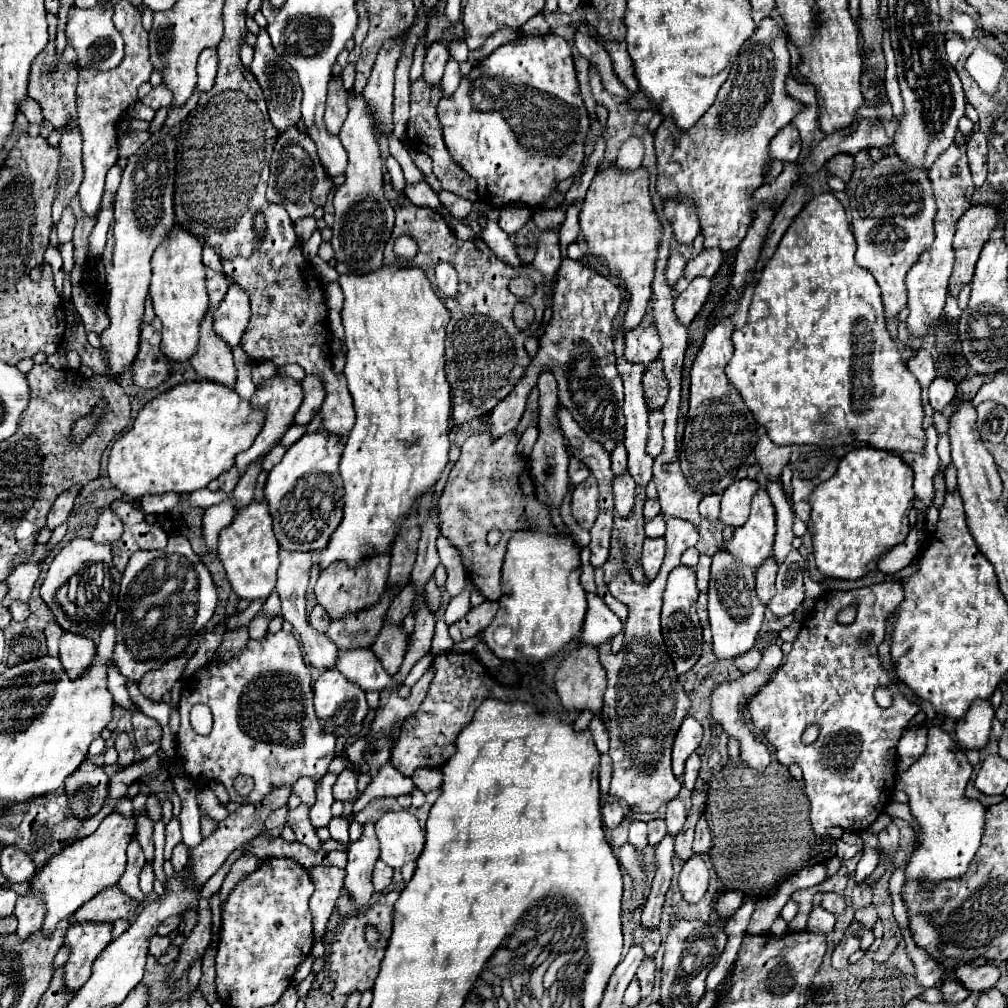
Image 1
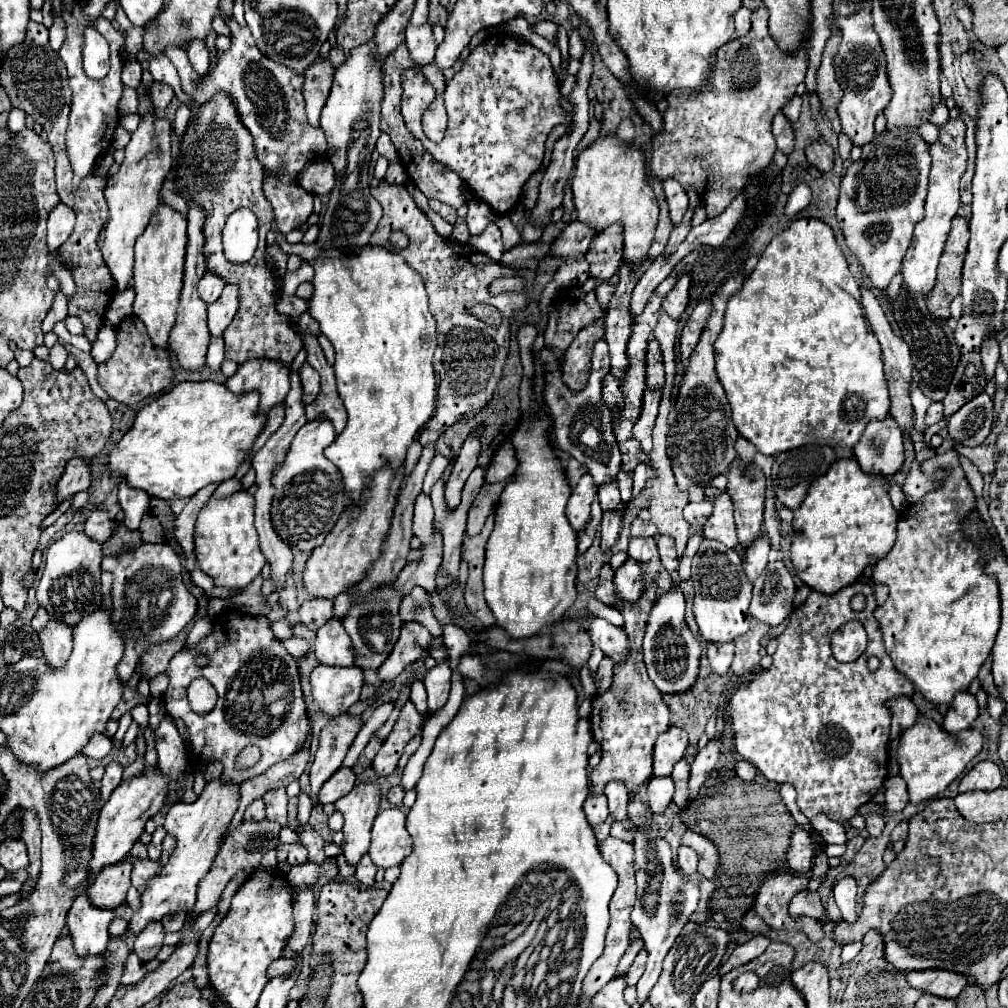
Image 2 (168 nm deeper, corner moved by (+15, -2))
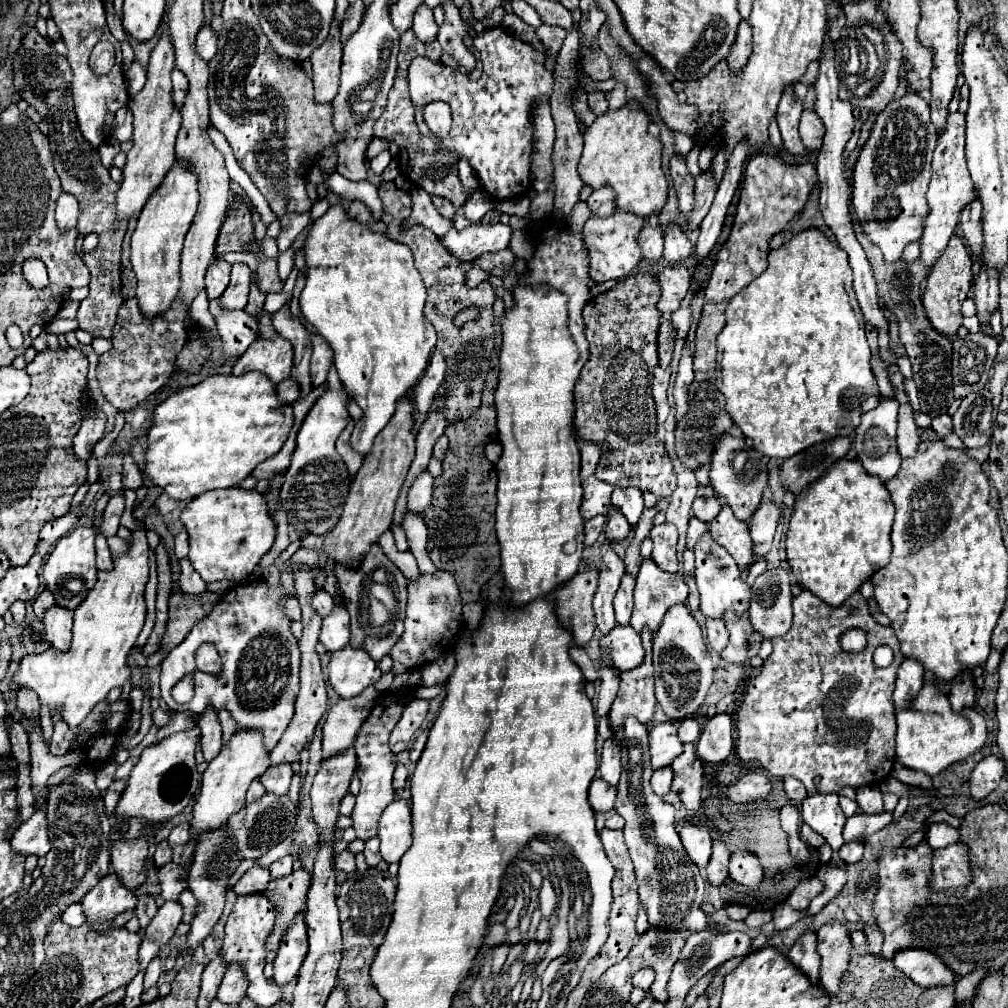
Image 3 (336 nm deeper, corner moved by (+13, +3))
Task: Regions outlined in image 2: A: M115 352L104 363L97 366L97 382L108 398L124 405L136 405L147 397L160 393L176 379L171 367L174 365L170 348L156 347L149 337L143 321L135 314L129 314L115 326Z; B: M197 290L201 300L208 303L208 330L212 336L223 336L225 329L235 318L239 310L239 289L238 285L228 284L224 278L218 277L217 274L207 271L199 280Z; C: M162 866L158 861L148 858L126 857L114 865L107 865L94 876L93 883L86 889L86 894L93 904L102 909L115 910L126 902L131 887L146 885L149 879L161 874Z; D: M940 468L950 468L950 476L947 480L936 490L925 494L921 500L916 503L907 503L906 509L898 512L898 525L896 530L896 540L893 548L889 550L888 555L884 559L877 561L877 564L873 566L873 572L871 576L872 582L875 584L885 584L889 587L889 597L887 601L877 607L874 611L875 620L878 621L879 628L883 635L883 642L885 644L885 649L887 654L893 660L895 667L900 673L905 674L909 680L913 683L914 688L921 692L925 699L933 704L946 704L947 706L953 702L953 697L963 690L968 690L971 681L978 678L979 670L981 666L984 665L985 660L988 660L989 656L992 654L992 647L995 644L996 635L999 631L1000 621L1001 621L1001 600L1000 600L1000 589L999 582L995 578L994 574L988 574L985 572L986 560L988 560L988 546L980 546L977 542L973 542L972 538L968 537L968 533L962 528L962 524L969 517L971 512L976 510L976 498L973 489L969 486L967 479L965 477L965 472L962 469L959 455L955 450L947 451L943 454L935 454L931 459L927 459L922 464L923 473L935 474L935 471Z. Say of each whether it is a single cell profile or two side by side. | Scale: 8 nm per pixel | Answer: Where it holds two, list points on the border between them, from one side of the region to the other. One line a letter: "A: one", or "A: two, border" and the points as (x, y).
A: one
B: two, border (228, 284), (220, 295), (208, 304)
C: two, border (126, 860), (132, 865), (130, 874), (132, 886)
D: one

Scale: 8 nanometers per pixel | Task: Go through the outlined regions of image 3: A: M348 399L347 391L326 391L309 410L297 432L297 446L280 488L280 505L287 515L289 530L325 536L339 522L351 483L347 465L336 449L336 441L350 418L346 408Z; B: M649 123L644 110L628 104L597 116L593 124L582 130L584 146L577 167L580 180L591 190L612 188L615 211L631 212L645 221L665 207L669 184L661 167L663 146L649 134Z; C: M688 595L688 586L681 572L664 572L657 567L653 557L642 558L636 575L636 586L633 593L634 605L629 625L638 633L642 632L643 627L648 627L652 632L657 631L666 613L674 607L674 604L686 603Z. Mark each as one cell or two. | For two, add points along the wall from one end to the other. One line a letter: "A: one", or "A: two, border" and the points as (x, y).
A: one
B: one
C: one

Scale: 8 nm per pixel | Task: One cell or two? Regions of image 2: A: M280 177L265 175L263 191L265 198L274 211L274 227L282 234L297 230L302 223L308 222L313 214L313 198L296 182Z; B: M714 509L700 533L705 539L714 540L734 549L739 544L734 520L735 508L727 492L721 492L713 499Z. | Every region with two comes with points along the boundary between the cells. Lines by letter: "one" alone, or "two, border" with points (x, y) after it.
A: one
B: one

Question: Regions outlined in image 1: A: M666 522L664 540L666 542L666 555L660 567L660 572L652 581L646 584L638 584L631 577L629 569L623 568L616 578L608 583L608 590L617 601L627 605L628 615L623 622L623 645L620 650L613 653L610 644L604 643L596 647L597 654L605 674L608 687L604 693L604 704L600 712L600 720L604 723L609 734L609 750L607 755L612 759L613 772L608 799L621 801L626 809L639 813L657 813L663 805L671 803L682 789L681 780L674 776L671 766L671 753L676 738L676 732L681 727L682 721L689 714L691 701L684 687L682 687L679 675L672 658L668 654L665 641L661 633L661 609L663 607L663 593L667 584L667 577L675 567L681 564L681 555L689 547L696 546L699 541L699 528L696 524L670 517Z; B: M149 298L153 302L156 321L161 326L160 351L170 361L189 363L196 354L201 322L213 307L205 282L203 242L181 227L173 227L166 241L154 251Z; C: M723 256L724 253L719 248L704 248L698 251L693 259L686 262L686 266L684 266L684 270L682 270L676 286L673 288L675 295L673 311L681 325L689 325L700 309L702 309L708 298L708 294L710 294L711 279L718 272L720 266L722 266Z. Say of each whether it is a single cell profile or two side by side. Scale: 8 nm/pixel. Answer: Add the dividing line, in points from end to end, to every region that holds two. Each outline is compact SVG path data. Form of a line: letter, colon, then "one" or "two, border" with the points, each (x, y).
A: one
B: one
C: two, border (710, 279), (703, 275), (696, 276), (683, 290), (675, 295)

